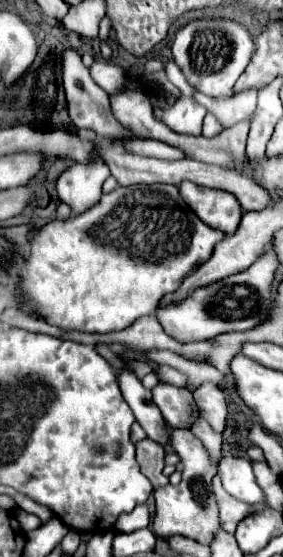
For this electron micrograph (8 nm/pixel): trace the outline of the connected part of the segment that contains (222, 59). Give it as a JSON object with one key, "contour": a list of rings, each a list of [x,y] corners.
{"contour":[[[202,17],[186,23],[182,31],[176,33],[176,39],[172,45],[174,61],[186,75],[188,83],[196,91],[202,91],[204,95],[214,99],[234,95],[232,87],[238,75],[250,63],[252,53],[254,53],[254,41],[250,37],[250,31],[242,23],[232,19],[222,19],[222,17],[212,17],[212,19]]]}

